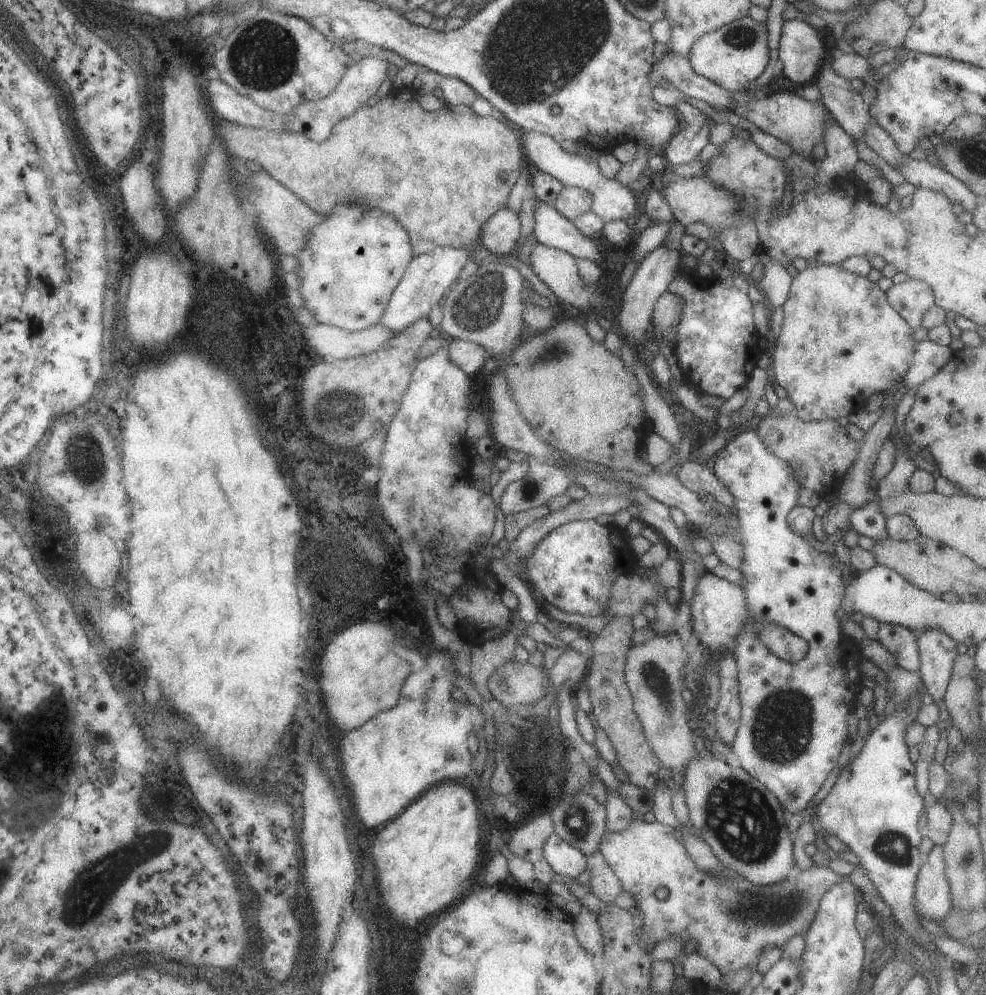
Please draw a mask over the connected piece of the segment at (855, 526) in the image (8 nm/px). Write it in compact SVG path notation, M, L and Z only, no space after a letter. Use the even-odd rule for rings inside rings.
M879 498L868 501L863 507L854 509L849 516L851 528L860 535L873 540L884 540L887 536L885 520L879 509Z

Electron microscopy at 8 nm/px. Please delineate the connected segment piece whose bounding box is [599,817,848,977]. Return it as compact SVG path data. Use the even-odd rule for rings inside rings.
M641 817L640 819L633 820L627 828L624 829L624 832L615 833L607 830L600 841L599 852L606 861L606 864L612 869L612 872L618 877L619 883L621 884L621 890L625 890L628 894L631 894L634 899L634 912L640 910L640 914L642 914L642 929L640 930L639 940L640 948L646 949L648 944L654 944L658 948L660 942L668 937L676 937L684 943L684 946L688 940L692 940L697 946L696 953L705 956L706 960L709 960L716 968L718 968L721 975L724 977L726 975L734 975L745 968L749 968L752 973L755 973L757 971L758 962L760 962L760 956L762 956L762 953L765 950L770 948L781 948L793 938L798 938L798 940L804 938L806 932L814 922L814 919L817 918L819 902L821 901L822 895L827 891L827 888L830 888L831 884L837 883L840 879L848 879L846 877L841 877L828 867L816 865L812 865L803 871L799 870L794 874L791 873L782 880L769 885L754 884L750 879L740 876L731 866L722 865L723 870L725 871L725 877L721 879L718 875L699 870L696 863L692 860L692 857L686 852L684 845L674 837L674 829L675 825L662 824L652 818ZM658 888L666 888L666 890L668 890L668 896L666 896L664 900L659 900L656 897L655 890L658 890Z

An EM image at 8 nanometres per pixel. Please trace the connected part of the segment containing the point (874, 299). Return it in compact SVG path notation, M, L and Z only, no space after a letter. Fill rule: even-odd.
M822 263L822 266L806 267L802 272L797 273L791 280L789 295L781 308L783 310L783 319L781 329L775 340L774 354L770 365L771 382L775 386L782 386L786 390L786 398L794 403L795 412L803 421L823 421L826 419L835 421L836 418L841 416L847 417L854 412L864 412L868 408L867 404L870 396L878 394L878 392L884 393L894 386L896 382L901 382L903 374L908 370L912 362L916 344L913 337L913 328L890 306L886 293L878 287L877 283L870 281L867 277L845 271L839 264L827 265Z

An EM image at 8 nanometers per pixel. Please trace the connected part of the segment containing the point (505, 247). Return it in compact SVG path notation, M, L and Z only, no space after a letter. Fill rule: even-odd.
M498 209L483 225L479 244L493 254L511 254L520 236L520 219L516 212Z

